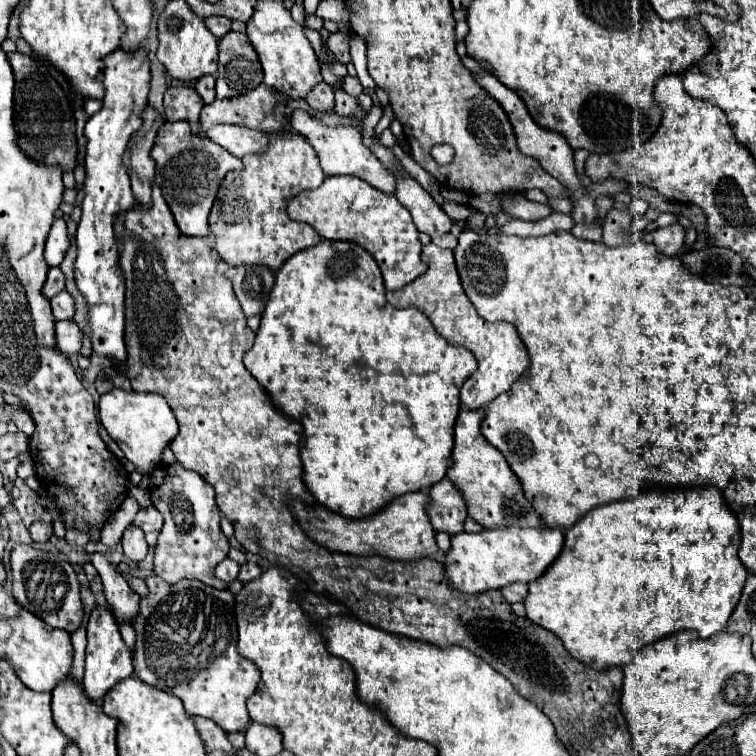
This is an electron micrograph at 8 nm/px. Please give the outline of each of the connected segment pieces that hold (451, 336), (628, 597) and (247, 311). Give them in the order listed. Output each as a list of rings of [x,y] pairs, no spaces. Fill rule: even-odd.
[[[431,242],[423,246],[421,258],[427,264],[427,272],[415,278],[405,288],[397,292],[387,292],[387,302],[395,308],[409,308],[409,306],[419,308],[433,322],[437,332],[443,334],[445,340],[449,340],[455,346],[467,348],[477,358],[479,368],[465,380],[461,388],[461,402],[473,410],[485,408],[485,404],[493,402],[499,394],[511,390],[513,382],[529,368],[525,344],[521,342],[513,324],[487,322],[477,314],[475,306],[463,292],[451,250],[439,248]]]
[[[713,488],[647,490],[647,492],[641,492],[633,500],[619,500],[619,502],[611,502],[605,506],[597,506],[591,512],[587,512],[575,526],[571,526],[565,532],[565,544],[563,544],[561,556],[557,556],[553,560],[549,570],[545,570],[545,574],[541,578],[537,578],[537,582],[535,580],[529,582],[529,592],[523,600],[525,612],[533,624],[545,626],[549,632],[553,632],[575,660],[579,660],[595,670],[607,670],[611,666],[623,668],[625,664],[631,662],[631,658],[637,654],[637,650],[649,646],[669,634],[675,634],[681,630],[695,630],[695,632],[699,632],[701,638],[709,638],[709,636],[725,630],[727,620],[739,602],[739,596],[741,596],[741,590],[743,590],[743,584],[747,578],[747,570],[745,570],[745,566],[741,566],[741,560],[737,558],[739,544],[741,544],[741,538],[739,538],[737,518],[733,518],[733,512],[729,510],[729,506],[725,506],[725,500],[721,498],[719,490],[713,490]]]
[[[237,266],[229,268],[225,276],[233,282],[233,290],[241,302],[243,314],[247,318],[261,316],[275,284],[275,274],[265,266]]]

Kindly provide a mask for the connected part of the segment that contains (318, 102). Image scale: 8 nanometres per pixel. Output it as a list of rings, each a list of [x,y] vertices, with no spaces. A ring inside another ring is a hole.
[[[319,84],[315,86],[309,96],[305,98],[309,102],[311,108],[319,110],[319,112],[333,112],[333,106],[335,106],[335,92],[329,84]]]

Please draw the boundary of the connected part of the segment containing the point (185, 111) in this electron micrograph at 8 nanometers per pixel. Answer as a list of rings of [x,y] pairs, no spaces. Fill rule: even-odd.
[[[173,86],[165,92],[165,118],[167,122],[187,120],[191,124],[193,134],[199,134],[199,112],[203,108],[203,100],[193,88]]]

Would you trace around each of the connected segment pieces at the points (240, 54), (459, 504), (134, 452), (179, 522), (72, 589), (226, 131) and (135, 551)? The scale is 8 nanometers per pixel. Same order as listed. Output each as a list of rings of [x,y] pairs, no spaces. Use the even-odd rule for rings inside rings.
[[[229,32],[219,40],[217,98],[241,96],[263,82],[263,70],[247,34]]]
[[[443,478],[435,486],[429,488],[429,506],[427,516],[437,532],[459,534],[463,530],[463,522],[467,518],[467,504],[461,492],[455,488],[449,478]]]
[[[111,390],[99,400],[99,420],[105,426],[107,434],[119,444],[125,458],[129,458],[137,472],[149,474],[155,466],[161,464],[161,452],[177,436],[177,420],[165,402],[163,396],[153,392],[127,392],[127,390]]]
[[[175,462],[171,466],[161,464],[153,470],[153,474],[149,474],[149,494],[155,508],[163,514],[165,520],[155,546],[153,572],[171,584],[189,578],[225,590],[227,584],[213,578],[213,568],[229,552],[229,540],[219,528],[221,512],[215,504],[215,490],[205,484],[197,472],[185,470],[179,462]]]
[[[19,544],[11,552],[11,572],[13,572],[13,598],[19,606],[41,618],[53,628],[63,628],[69,634],[79,630],[83,624],[83,602],[79,596],[79,580],[67,556],[53,550],[35,550],[31,544]]]
[[[221,124],[213,126],[213,130],[209,130],[207,136],[237,158],[243,158],[245,154],[261,154],[267,148],[267,134],[249,130],[247,126]]]
[[[129,526],[123,532],[121,538],[121,546],[127,558],[131,558],[133,562],[141,562],[147,556],[147,542],[145,542],[145,534],[137,528],[137,526]]]

